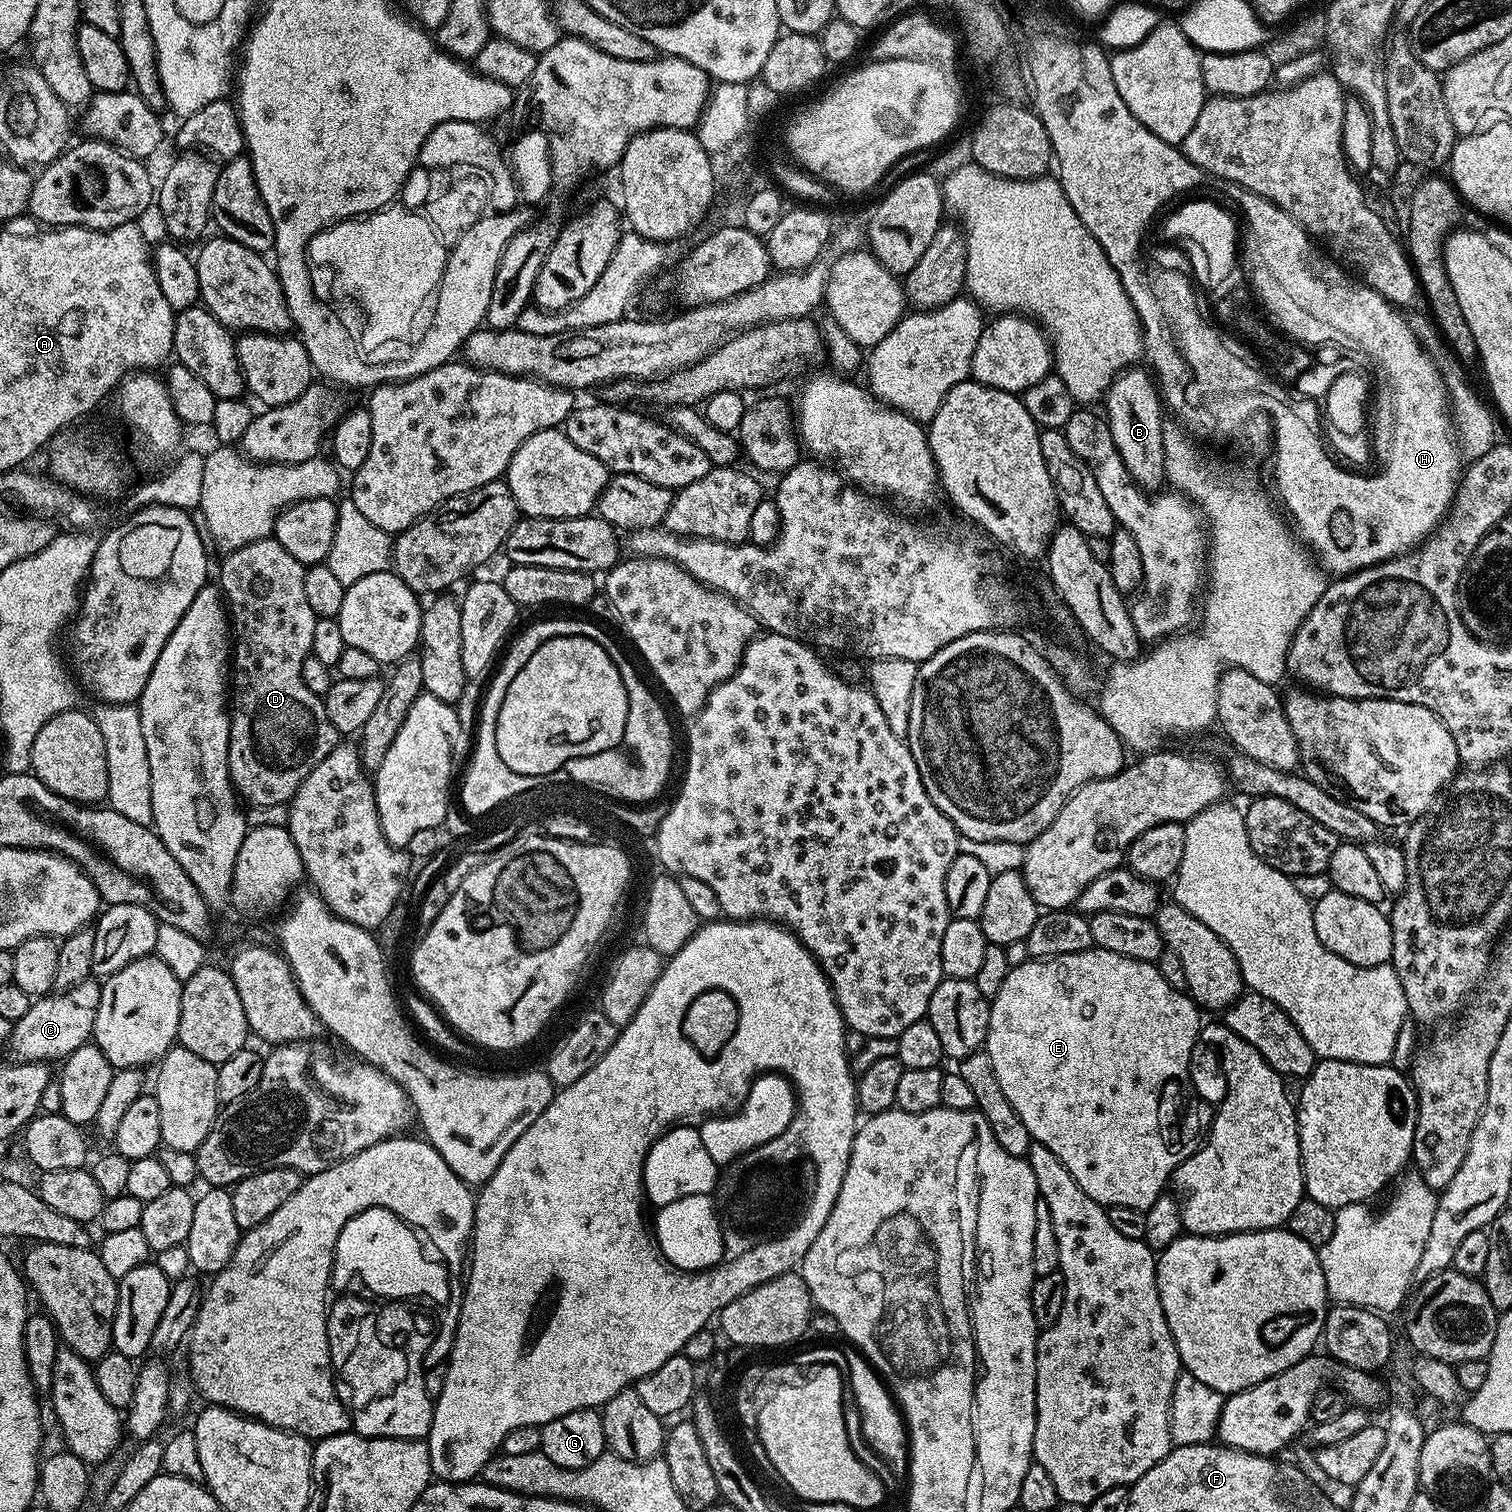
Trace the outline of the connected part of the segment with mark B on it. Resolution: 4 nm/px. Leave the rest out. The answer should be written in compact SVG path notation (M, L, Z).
M1133 366L1120 373L1103 397L1103 411L1106 413L1108 429L1114 438L1114 446L1118 454L1122 454L1122 462L1126 470L1130 470L1130 478L1151 494L1165 487L1164 474L1164 433L1166 423L1160 413L1162 396L1154 383L1153 377L1143 372L1143 367Z

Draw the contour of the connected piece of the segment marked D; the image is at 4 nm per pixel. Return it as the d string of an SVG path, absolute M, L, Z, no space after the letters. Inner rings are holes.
M275 538L250 542L250 546L242 546L238 550L227 553L225 560L220 564L220 580L218 587L226 597L226 607L230 613L230 628L234 633L234 659L230 664L230 742L228 743L228 776L232 780L232 787L241 801L252 806L278 806L288 804L298 786L308 777L310 770L316 766L328 754L333 752L338 743L338 733L330 714L326 710L323 699L306 686L302 678L302 666L306 658L312 655L312 643L316 633L317 617L314 610L310 610L310 602L306 602L306 582L304 581L305 565L295 560L292 554L279 544Z

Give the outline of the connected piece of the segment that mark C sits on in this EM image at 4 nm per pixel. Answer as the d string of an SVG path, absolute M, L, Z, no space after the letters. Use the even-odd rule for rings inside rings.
M96 978L84 980L78 986L64 990L56 990L46 996L33 999L30 1010L12 1025L12 1033L8 1039L7 1051L13 1052L20 1062L55 1062L63 1061L78 1046L92 1040L94 1018L98 1018L98 1002L100 1001L101 981Z

